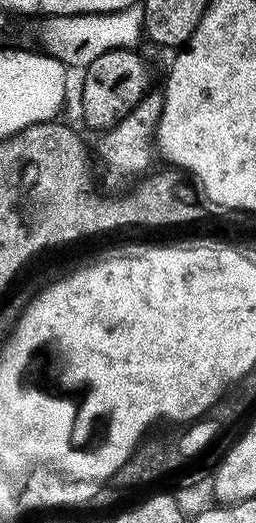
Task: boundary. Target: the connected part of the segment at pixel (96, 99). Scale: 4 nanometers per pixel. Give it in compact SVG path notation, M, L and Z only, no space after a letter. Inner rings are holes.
M135 48L106 51L87 67L83 74L84 86L80 89L80 113L84 121L95 131L114 127L150 91L152 73L144 62L144 57Z

